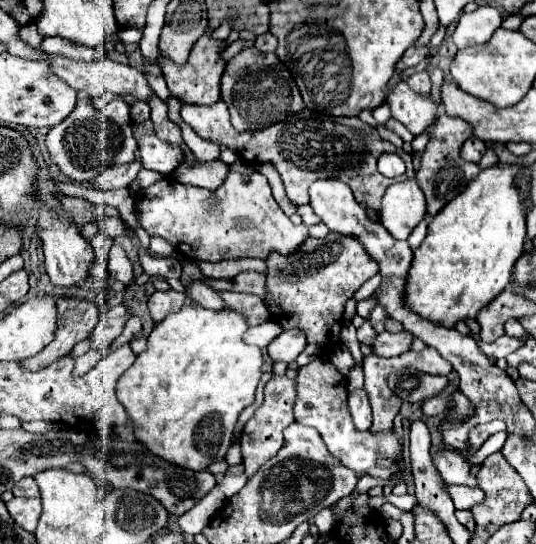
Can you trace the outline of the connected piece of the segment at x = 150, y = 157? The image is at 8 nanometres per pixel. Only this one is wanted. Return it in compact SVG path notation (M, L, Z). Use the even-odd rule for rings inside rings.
M151 121L135 123L135 139L139 141L139 155L145 169L153 169L167 177L183 163L181 149L159 139Z

